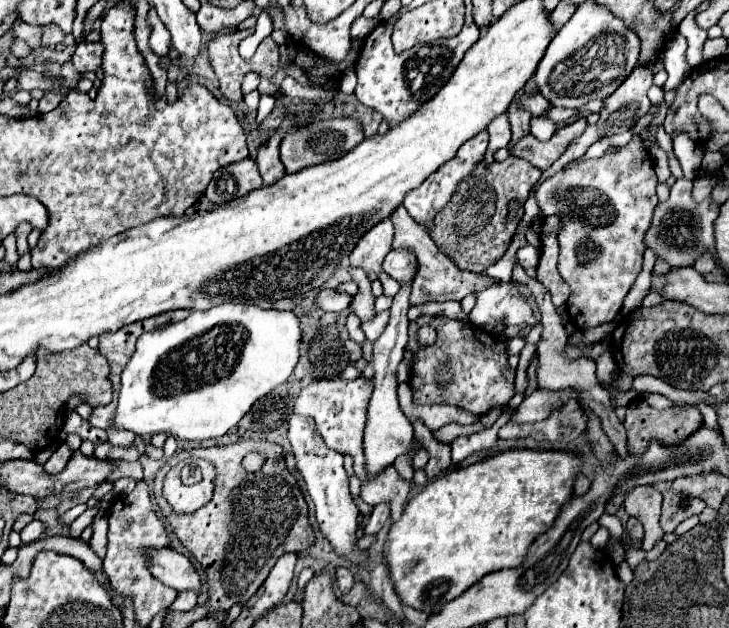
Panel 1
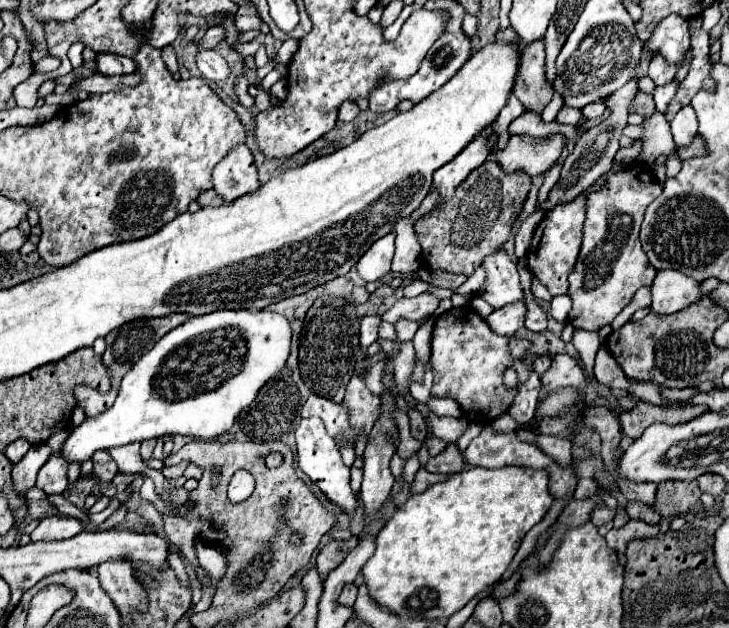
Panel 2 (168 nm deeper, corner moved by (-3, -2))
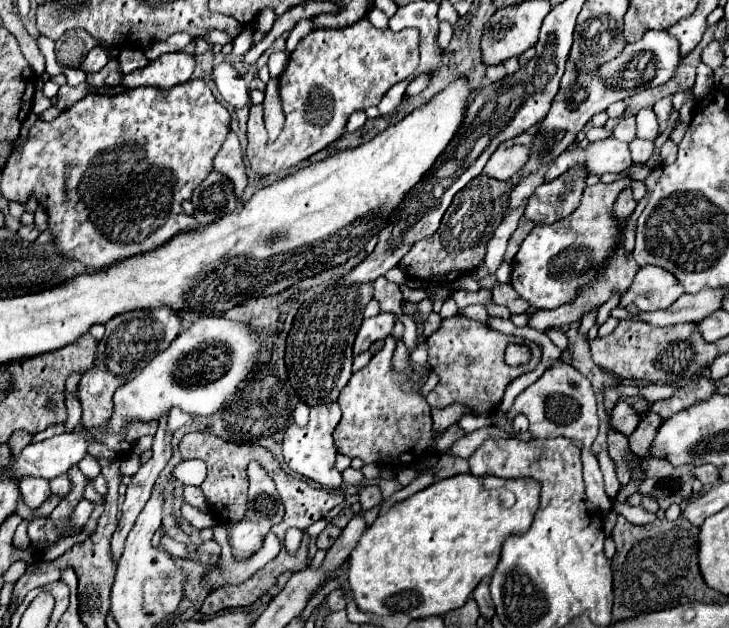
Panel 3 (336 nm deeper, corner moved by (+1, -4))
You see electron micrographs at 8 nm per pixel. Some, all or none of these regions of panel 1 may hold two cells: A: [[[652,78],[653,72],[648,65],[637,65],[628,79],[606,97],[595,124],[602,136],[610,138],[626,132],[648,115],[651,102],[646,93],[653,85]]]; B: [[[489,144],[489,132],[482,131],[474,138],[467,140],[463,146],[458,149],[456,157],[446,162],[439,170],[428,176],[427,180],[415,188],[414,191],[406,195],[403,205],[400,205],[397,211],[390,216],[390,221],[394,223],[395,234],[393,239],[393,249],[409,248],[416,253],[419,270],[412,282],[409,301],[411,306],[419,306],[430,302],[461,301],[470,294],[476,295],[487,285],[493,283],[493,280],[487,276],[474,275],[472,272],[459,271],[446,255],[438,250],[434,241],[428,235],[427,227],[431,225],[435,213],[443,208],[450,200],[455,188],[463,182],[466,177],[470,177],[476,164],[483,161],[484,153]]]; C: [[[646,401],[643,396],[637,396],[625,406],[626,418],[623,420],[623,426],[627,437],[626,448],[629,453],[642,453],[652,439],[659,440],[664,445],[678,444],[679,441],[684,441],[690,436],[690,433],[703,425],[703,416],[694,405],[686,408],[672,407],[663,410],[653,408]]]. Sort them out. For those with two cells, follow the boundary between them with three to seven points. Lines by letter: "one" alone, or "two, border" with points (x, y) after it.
A: one
B: two, border (403, 204), (407, 213), (416, 222), (426, 227)
C: one

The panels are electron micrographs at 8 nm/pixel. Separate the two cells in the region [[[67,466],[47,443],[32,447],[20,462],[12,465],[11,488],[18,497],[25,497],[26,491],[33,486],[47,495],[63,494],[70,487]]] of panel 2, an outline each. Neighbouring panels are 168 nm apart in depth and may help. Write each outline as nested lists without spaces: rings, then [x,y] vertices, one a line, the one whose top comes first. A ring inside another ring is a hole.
[[[45,443],[30,448],[20,462],[12,465],[11,488],[18,497],[25,497],[26,491],[36,484],[37,472],[41,470],[51,454],[54,454],[53,449]]]
[[[58,453],[51,454],[41,470],[37,472],[37,488],[43,490],[47,495],[63,494],[70,487],[67,477],[67,463]]]

